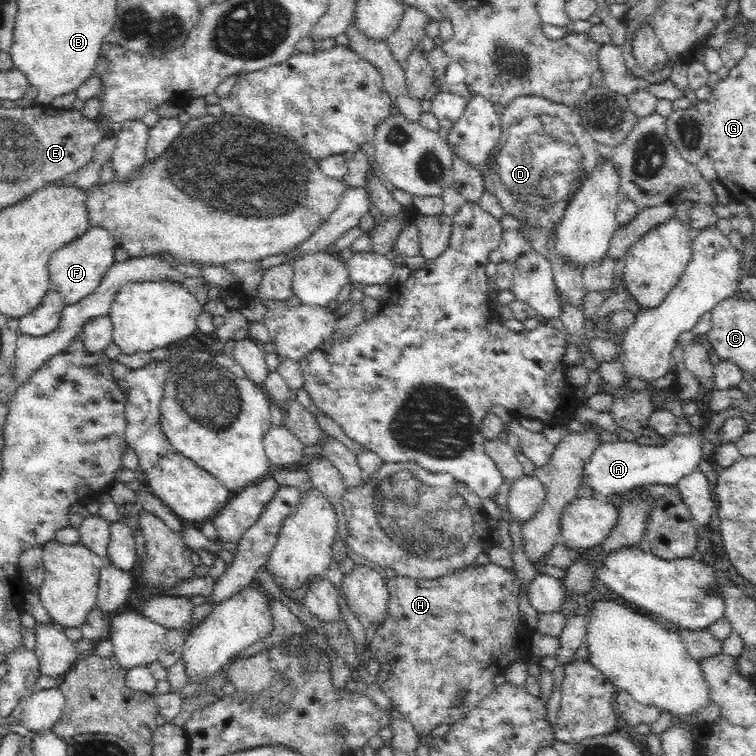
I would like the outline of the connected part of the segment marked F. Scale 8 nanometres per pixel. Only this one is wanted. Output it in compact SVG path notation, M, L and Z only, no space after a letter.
M96 226L86 229L76 240L51 254L47 266L50 284L56 287L65 306L77 304L100 287L107 271L115 263L113 253L116 248L112 235L103 227Z

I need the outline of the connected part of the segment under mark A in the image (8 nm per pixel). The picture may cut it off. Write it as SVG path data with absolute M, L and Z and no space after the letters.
M678 433L663 445L641 446L636 443L602 443L594 450L592 458L584 464L580 484L592 485L602 498L612 493L636 489L640 485L652 483L675 486L685 475L692 474L702 462L703 451L700 433Z

